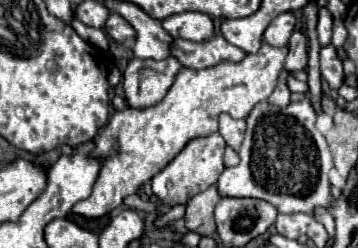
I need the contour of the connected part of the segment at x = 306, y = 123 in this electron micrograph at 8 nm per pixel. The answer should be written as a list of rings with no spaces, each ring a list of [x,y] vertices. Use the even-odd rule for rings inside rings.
[[[309,98],[291,102],[285,108],[259,102],[247,116],[247,132],[239,150],[241,162],[225,168],[217,180],[219,196],[265,200],[283,214],[311,214],[317,206],[327,208],[331,202],[329,170],[333,168],[333,160],[315,120],[317,112]]]

